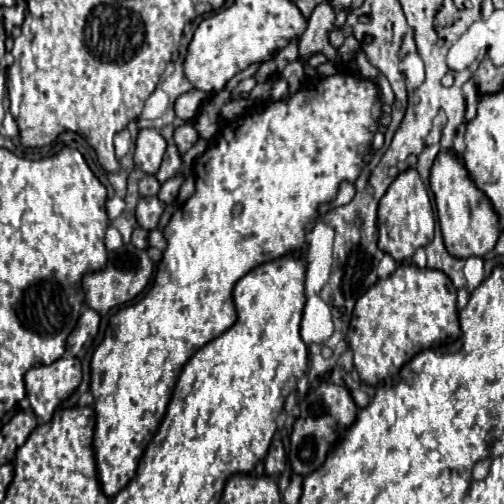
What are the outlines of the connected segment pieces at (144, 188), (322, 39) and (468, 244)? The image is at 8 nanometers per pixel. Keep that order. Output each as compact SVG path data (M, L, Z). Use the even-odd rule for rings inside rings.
M146 175L140 179L138 183L138 191L142 197L148 197L148 195L158 195L158 189L160 189L160 183L154 175Z
M328 1L316 5L312 15L308 17L308 27L300 37L300 61L304 61L310 53L324 53L326 57L336 57L336 49L328 43L328 35L334 29L336 11Z
M450 149L440 151L436 155L436 161L432 163L432 169L430 169L430 189L436 201L444 245L450 255L460 259L468 259L474 255L484 257L488 251L494 249L500 235L498 215L492 203L488 201L488 197L470 179L466 167L458 161L456 153L452 153Z

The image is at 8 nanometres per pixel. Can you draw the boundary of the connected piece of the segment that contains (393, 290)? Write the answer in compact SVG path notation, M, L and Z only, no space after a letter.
M400 263L390 277L380 279L356 301L348 329L354 367L366 385L378 385L394 377L420 351L458 337L456 287L450 277L444 271L420 269L412 263Z

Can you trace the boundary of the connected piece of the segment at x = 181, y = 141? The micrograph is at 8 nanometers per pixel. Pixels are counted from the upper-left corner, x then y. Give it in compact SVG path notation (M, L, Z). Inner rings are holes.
M190 123L180 125L180 127L174 131L174 143L176 143L180 155L184 155L186 149L190 149L190 147L196 143L196 139L198 139L198 133L196 133L196 129L194 129Z

